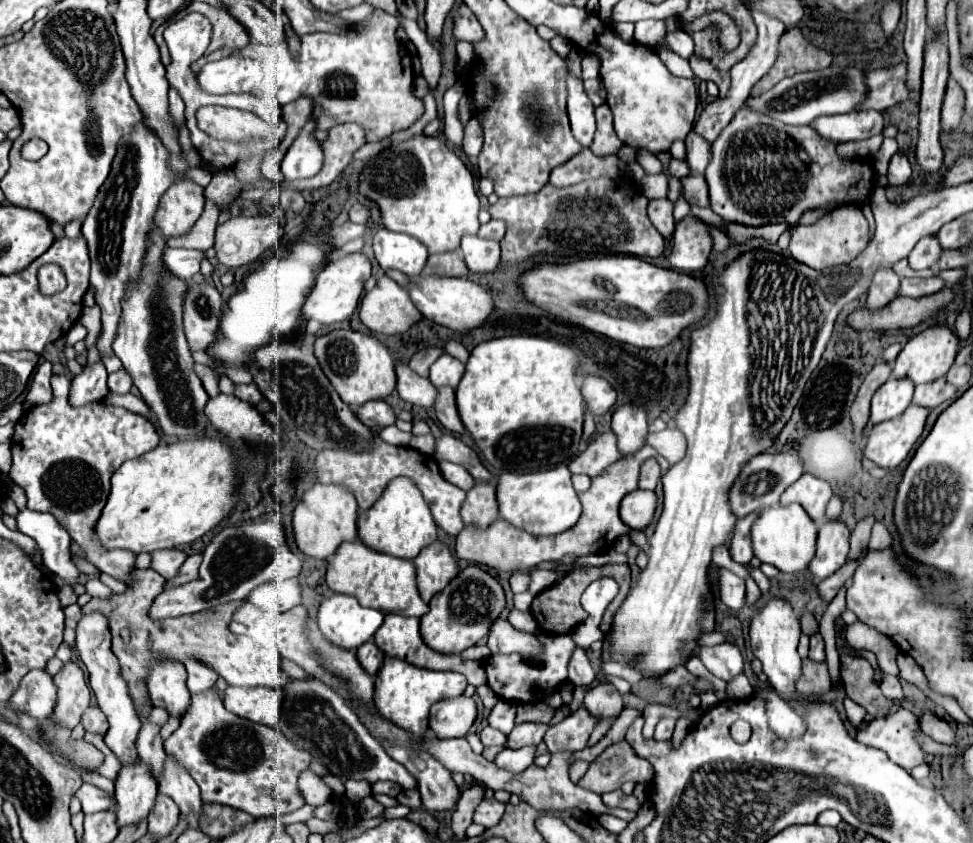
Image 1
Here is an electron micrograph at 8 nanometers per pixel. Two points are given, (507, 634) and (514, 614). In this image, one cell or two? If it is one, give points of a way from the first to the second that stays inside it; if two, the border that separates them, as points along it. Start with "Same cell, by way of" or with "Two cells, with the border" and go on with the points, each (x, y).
Two cells, with the border (507, 618), (508, 621), (515, 628), (518, 628), (523, 632), (528, 632), (529, 634), (538, 635)

